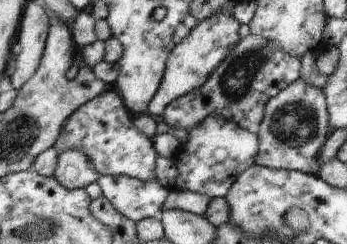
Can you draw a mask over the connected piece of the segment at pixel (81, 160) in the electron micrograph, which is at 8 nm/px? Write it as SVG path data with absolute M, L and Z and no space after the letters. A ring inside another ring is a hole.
M70 150L59 154L57 166L53 176L56 181L66 189L82 188L97 182L101 176L83 153L78 150Z

